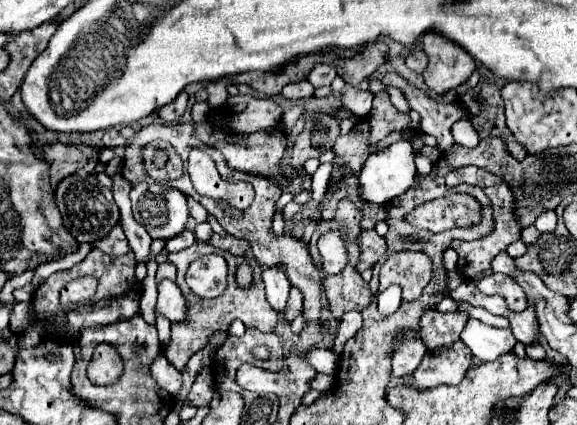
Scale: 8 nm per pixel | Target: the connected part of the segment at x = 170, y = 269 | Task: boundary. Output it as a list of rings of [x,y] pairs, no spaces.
[[[166,249],[162,251],[162,255],[158,257],[158,273],[156,273],[156,283],[160,283],[160,279],[172,279],[176,281],[176,267],[168,261],[166,257]]]

